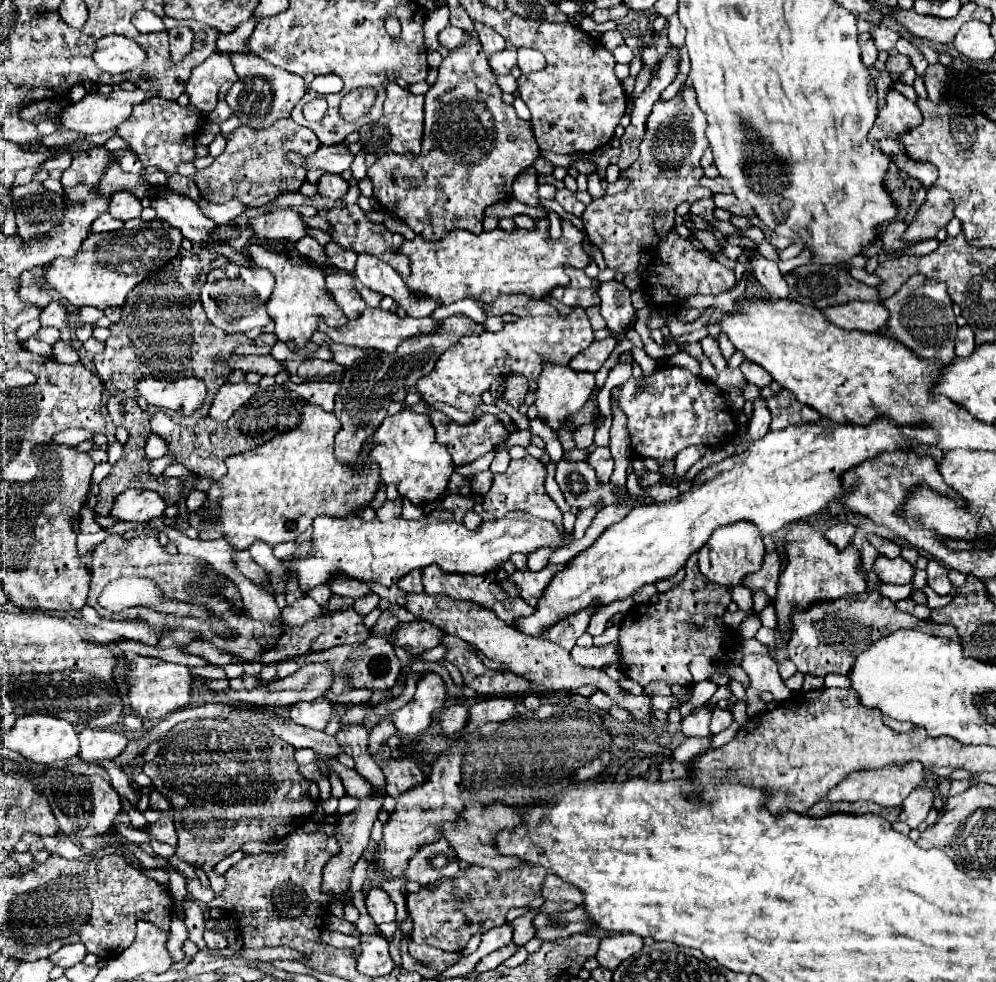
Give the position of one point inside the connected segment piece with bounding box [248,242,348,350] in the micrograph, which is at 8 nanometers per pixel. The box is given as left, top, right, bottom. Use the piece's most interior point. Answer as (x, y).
(299, 303)

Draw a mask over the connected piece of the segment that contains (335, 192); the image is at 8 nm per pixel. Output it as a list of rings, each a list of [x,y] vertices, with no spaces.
[[[324,174],[318,182],[318,194],[320,196],[326,196],[326,198],[332,198],[332,200],[340,200],[344,198],[344,194],[348,192],[348,182],[342,180],[342,176],[338,174]]]

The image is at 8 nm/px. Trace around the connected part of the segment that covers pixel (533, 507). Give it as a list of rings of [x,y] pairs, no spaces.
[[[524,456],[520,460],[510,460],[510,466],[504,474],[494,474],[492,488],[484,494],[482,506],[486,512],[490,512],[496,518],[502,518],[504,514],[508,514],[512,510],[524,510],[532,516],[552,522],[556,528],[562,528],[562,512],[556,506],[556,502],[546,494],[544,478],[546,478],[546,468],[536,458]]]

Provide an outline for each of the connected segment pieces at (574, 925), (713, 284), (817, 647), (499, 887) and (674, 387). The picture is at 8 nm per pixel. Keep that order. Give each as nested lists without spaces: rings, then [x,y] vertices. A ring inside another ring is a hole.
[[[574,908],[570,912],[554,912],[554,914],[544,914],[540,912],[534,920],[532,926],[536,930],[536,938],[540,940],[558,940],[574,934],[582,934],[590,928],[590,918],[586,916],[584,908]]]
[[[686,84],[674,98],[654,104],[646,120],[638,160],[620,170],[620,176],[630,180],[630,186],[616,196],[592,200],[582,214],[584,230],[590,242],[602,250],[608,268],[624,276],[630,272],[640,274],[644,284],[650,284],[650,302],[656,308],[676,308],[678,302],[694,294],[720,294],[730,290],[736,280],[732,270],[700,254],[692,242],[674,232],[676,208],[682,202],[694,204],[696,200],[712,198],[712,192],[700,186],[700,178],[704,176],[700,156],[706,148],[706,116],[698,108],[694,88]],[[646,252],[650,258],[646,270],[642,270],[640,254]],[[662,262],[668,264],[668,268],[662,268]]]
[[[864,592],[858,596],[846,596],[836,602],[820,602],[814,604],[806,612],[796,612],[792,622],[792,638],[790,638],[790,660],[802,674],[826,676],[826,674],[842,674],[850,672],[850,664],[854,664],[854,656],[866,644],[874,644],[878,636],[886,636],[886,632],[896,630],[922,630],[932,636],[944,636],[948,640],[958,642],[958,632],[950,628],[950,624],[934,624],[932,620],[918,620],[906,612],[900,612],[896,604],[882,596],[880,592]]]
[[[470,866],[460,870],[456,878],[442,880],[440,884],[422,886],[418,892],[406,896],[408,914],[414,922],[412,940],[416,944],[428,944],[440,948],[444,952],[462,952],[472,934],[488,932],[494,926],[502,926],[506,922],[506,912],[514,906],[528,906],[530,896],[540,892],[538,884],[520,886],[516,878],[530,878],[528,872],[494,872],[482,866]]]
[[[660,366],[660,370],[648,378],[630,378],[626,384],[616,386],[612,396],[628,414],[632,450],[644,444],[644,450],[640,450],[642,456],[654,458],[658,464],[674,460],[674,456],[690,444],[712,446],[732,438],[736,432],[734,416],[722,390],[712,382],[706,384],[686,368]]]

